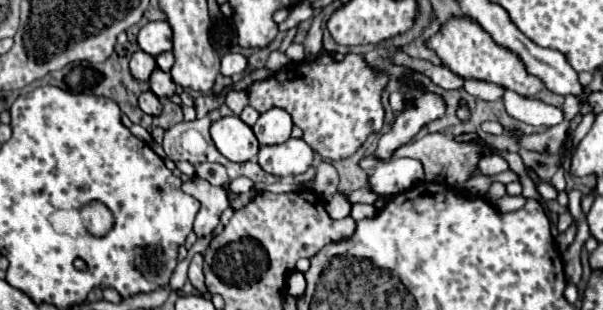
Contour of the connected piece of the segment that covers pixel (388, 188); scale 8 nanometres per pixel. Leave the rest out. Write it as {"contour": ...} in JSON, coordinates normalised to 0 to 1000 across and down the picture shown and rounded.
{"contour":[[[652,513],[645,526],[632,526],[609,565],[609,590],[619,623],[632,635],[648,635],[668,616],[678,616],[692,590],[701,590],[701,539],[698,519],[682,513]]]}

